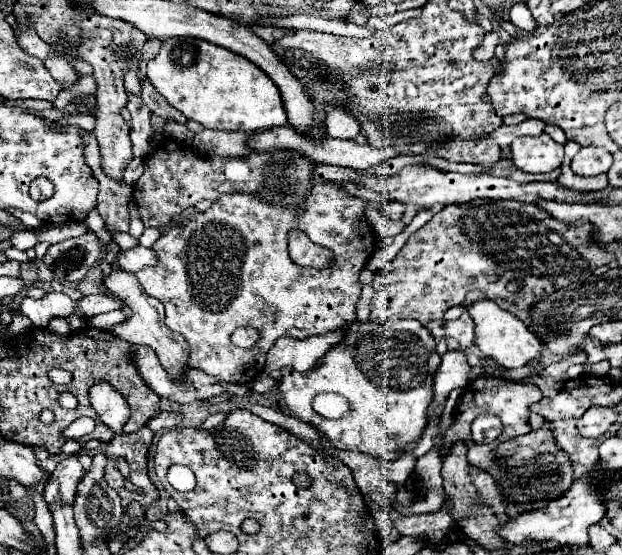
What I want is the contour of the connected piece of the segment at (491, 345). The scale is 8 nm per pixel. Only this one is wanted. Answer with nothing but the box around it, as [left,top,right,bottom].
[467,299,545,369]

